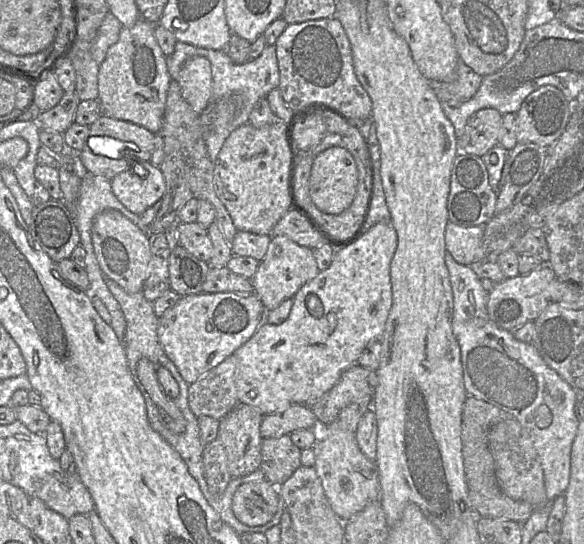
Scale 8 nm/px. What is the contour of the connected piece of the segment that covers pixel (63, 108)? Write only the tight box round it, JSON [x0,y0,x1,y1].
[37,91,80,134]

